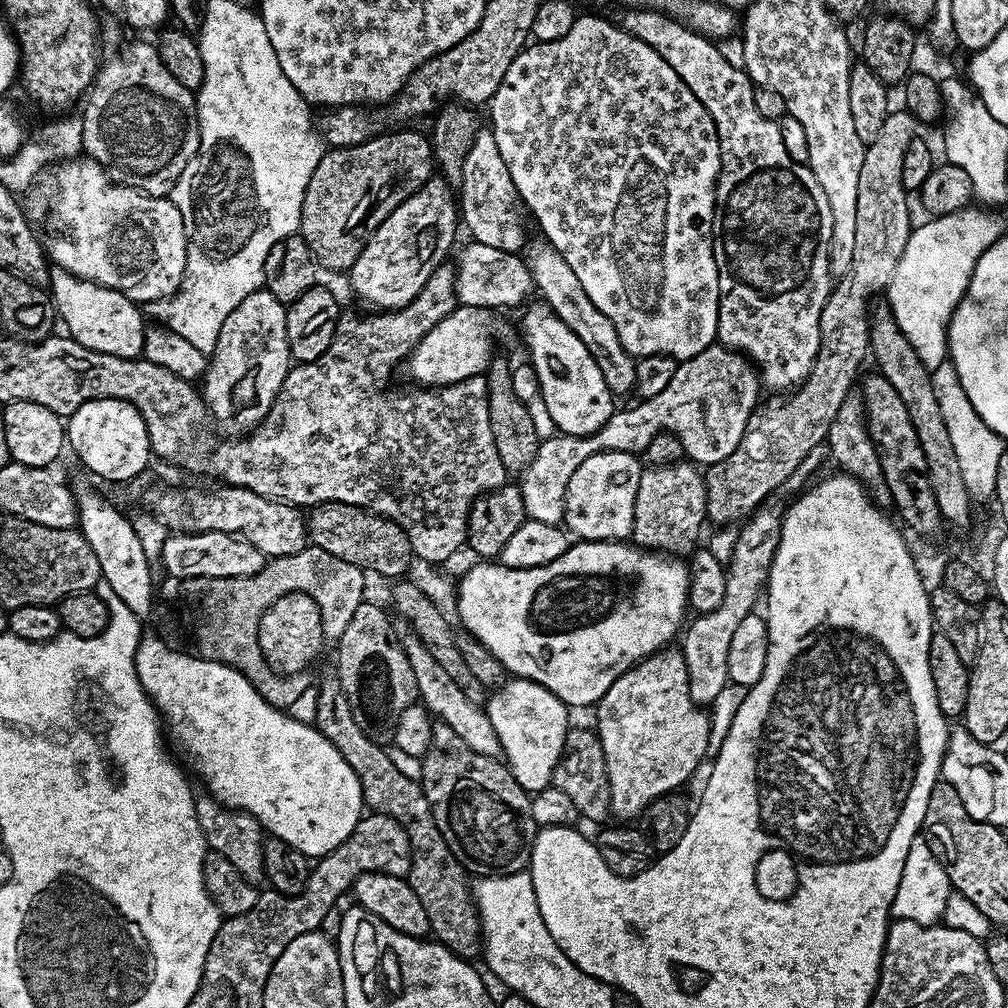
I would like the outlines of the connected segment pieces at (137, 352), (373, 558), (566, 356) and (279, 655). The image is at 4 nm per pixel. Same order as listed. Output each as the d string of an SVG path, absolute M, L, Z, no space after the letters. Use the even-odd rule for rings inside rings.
M57 267L50 272L50 295L56 305L57 317L68 327L65 328L67 335L82 346L127 360L137 359L143 353L146 320L137 301L126 298L118 290L83 280Z
M331 500L315 505L306 516L306 536L311 547L326 550L326 554L334 554L334 558L342 558L342 562L350 562L368 574L377 572L380 576L400 578L407 573L413 560L410 540L402 526L387 516L378 516L353 504Z
M543 302L529 303L524 312L524 336L528 339L530 363L540 383L540 395L554 418L557 433L588 436L612 416L614 393L606 386L598 362L586 350L582 338L570 330Z
M301 592L278 598L278 602L274 602L274 606L266 610L266 614L262 614L258 642L262 646L266 662L276 672L291 674L305 671L309 667L308 663L319 654L320 647L325 647L326 644L320 607Z

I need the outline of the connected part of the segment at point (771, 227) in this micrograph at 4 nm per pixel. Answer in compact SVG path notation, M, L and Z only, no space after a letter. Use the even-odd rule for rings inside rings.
M630 8L623 14L625 16L618 20L619 27L623 28L625 32L629 32L634 38L646 42L646 46L658 50L658 54L662 54L662 58L666 58L666 63L674 70L674 74L678 74L678 78L682 78L682 82L686 82L686 86L690 86L690 90L698 98L698 102L702 102L702 106L706 106L718 134L720 173L716 179L716 213L712 219L712 249L714 250L714 262L718 266L718 294L720 295L716 340L721 345L731 348L733 352L741 353L747 357L758 369L760 383L767 391L769 388L772 392L780 392L776 394L787 393L803 384L814 366L820 345L822 310L828 301L828 293L834 287L834 277L828 267L828 250L832 243L830 202L826 202L826 194L822 190L822 186L818 186L818 178L814 178L811 168L807 164L795 164L790 158L790 154L786 154L786 146L782 146L779 123L775 120L762 118L762 114L758 114L758 106L754 106L756 88L747 72L726 62L726 58L722 56L717 45L709 37L685 26L679 19L649 8Z

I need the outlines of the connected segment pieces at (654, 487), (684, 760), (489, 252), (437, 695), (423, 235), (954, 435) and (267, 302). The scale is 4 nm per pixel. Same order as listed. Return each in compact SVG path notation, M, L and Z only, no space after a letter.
M694 463L667 464L661 468L645 467L640 473L638 498L634 498L634 526L630 537L631 543L637 548L651 550L657 554L691 553L697 547L696 539L700 536L700 527L708 520L707 493L704 472Z
M665 646L645 660L637 660L627 668L594 705L596 737L602 742L606 758L606 774L610 782L611 815L620 820L639 817L660 796L675 793L696 772L707 754L710 734L709 713L688 696L688 675L684 653L679 647Z
M468 242L468 245L460 252L460 265L455 265L454 268L459 303L493 310L512 308L520 303L523 305L529 299L527 296L533 294L534 285L531 270L527 263L520 259L521 257L514 253L506 253L491 246Z
M405 635L402 647L414 670L416 690L424 708L439 723L450 726L450 730L454 730L454 734L458 734L458 738L462 738L462 742L466 742L466 746L470 746L470 750L474 750L478 754L499 757L501 755L500 734L494 730L487 711L481 705L470 702L470 698L466 698L466 694L462 694L462 690L458 690L458 682L454 682L454 678L450 678L450 674L446 674L446 670L442 670L442 666L438 666L438 662L434 662L434 658L430 658L430 652L415 636Z
M444 178L428 180L414 195L406 198L406 202L398 206L398 210L389 214L382 226L372 231L372 237L366 241L362 254L358 254L346 276L352 283L353 294L358 299L373 304L373 309L376 310L404 308L416 297L416 293L426 284L434 269L445 263L444 255L451 250L452 243L456 240L456 224L458 228L458 204L454 199L454 192L452 196L448 187L449 181Z
M947 360L939 364L932 371L932 385L935 397L938 398L938 406L942 411L942 418L946 423L946 430L953 443L954 452L957 455L958 464L962 469L963 481L967 486L968 494L975 503L988 503L995 495L998 462L1006 450L1005 439L988 426L977 416L977 412L970 405L966 392L962 390L958 382L957 371L954 370L951 361Z
M261 290L238 302L238 306L230 310L230 318L222 322L216 349L207 361L207 368L202 377L202 395L205 409L210 413L211 419L213 416L228 431L225 433L251 433L252 429L257 428L266 418L290 367L286 338L287 313L288 309L282 301L274 298L274 294Z

